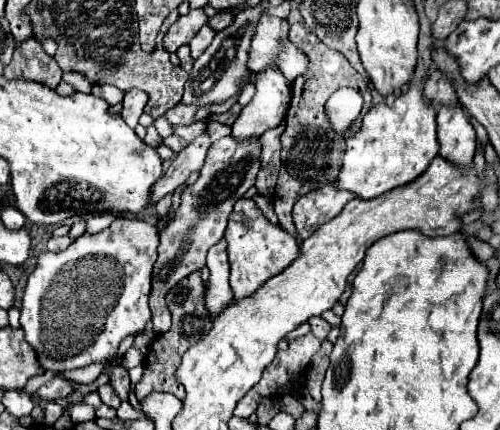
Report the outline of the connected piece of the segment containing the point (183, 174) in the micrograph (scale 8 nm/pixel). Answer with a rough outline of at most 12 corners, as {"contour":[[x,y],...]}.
{"contour":[[208,126],[182,152],[152,188],[152,204],[186,182],[204,164],[210,148]]}

